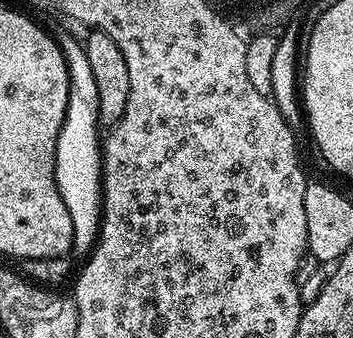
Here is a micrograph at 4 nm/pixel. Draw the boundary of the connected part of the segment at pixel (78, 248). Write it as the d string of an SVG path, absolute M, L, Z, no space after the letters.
M69 33L56 34L57 46L65 57L69 72L69 94L63 127L57 140L57 162L55 179L63 203L67 203L67 215L71 215L74 254L88 255L97 243L101 227L101 163L103 160L103 141L97 138L99 130L99 95L95 91L95 78L87 63L87 51L80 40L76 41Z

